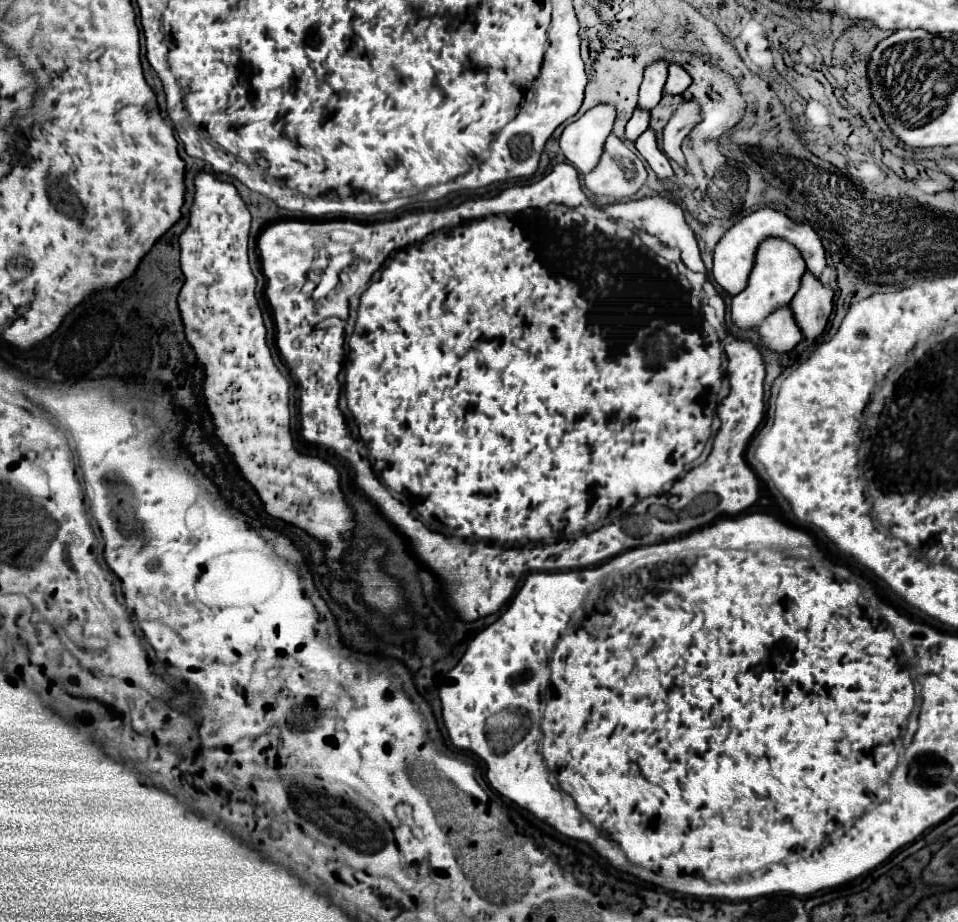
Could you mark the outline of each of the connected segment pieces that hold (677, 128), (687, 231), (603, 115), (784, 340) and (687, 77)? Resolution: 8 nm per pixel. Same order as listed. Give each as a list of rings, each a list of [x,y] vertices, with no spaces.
[[[683,100],[683,104],[675,110],[673,118],[663,130],[663,150],[669,158],[679,162],[685,168],[685,158],[681,152],[683,140],[689,132],[701,122],[701,104],[697,100]]]
[[[647,196],[629,202],[639,202],[639,214],[647,216],[649,234],[657,236],[663,244],[669,244],[671,248],[679,248],[684,265],[689,266],[693,272],[701,271],[705,274],[705,264],[701,259],[695,234],[685,222],[685,212],[677,202],[665,196]]]
[[[597,104],[579,120],[571,122],[559,138],[565,158],[583,174],[591,172],[601,154],[605,138],[611,134],[617,110],[611,104]]]
[[[789,304],[771,312],[771,316],[763,320],[759,332],[761,332],[763,344],[767,344],[775,352],[789,352],[803,340],[801,328],[795,324]]]
[[[671,64],[665,92],[667,94],[681,94],[689,88],[689,84],[691,84],[691,74],[681,64]]]

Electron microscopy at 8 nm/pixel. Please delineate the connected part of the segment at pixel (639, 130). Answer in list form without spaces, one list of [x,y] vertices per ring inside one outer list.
[[[635,110],[633,118],[627,122],[627,130],[625,130],[625,140],[637,140],[647,128],[649,128],[649,120],[651,120],[651,110]]]

